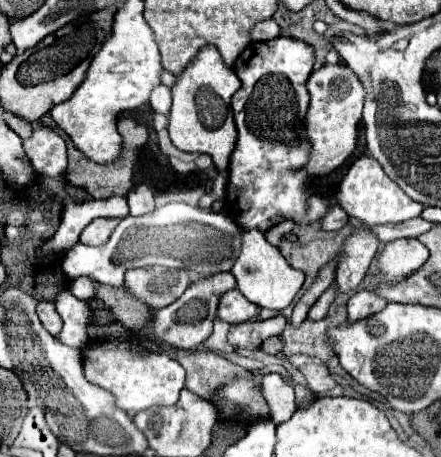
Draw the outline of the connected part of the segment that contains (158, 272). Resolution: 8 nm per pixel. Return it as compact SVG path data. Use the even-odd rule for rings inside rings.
M144 266L132 268L124 276L124 288L136 300L146 302L150 308L158 310L182 296L190 286L186 270L170 270L164 266Z

